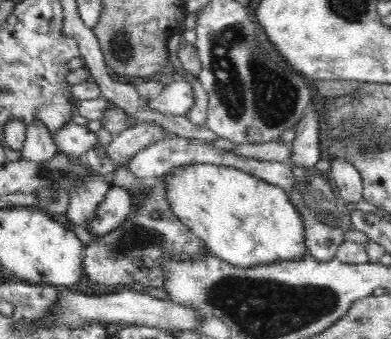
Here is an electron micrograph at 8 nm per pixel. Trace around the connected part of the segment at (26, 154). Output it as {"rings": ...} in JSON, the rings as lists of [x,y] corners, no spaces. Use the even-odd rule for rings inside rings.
{"rings":[[[33,121],[33,124],[27,127],[22,159],[41,164],[51,160],[57,153],[57,146],[50,131],[46,130],[43,124]]]}

